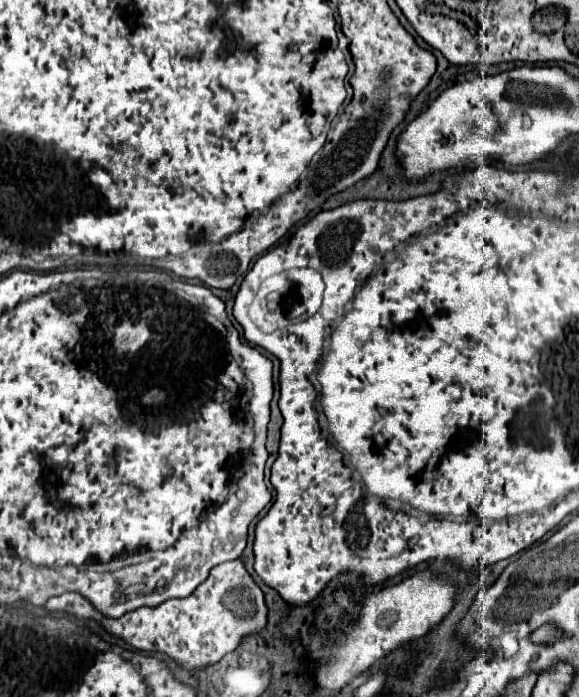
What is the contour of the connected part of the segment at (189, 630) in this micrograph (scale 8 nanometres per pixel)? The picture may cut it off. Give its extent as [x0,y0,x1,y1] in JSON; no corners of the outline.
[45,560,267,670]

